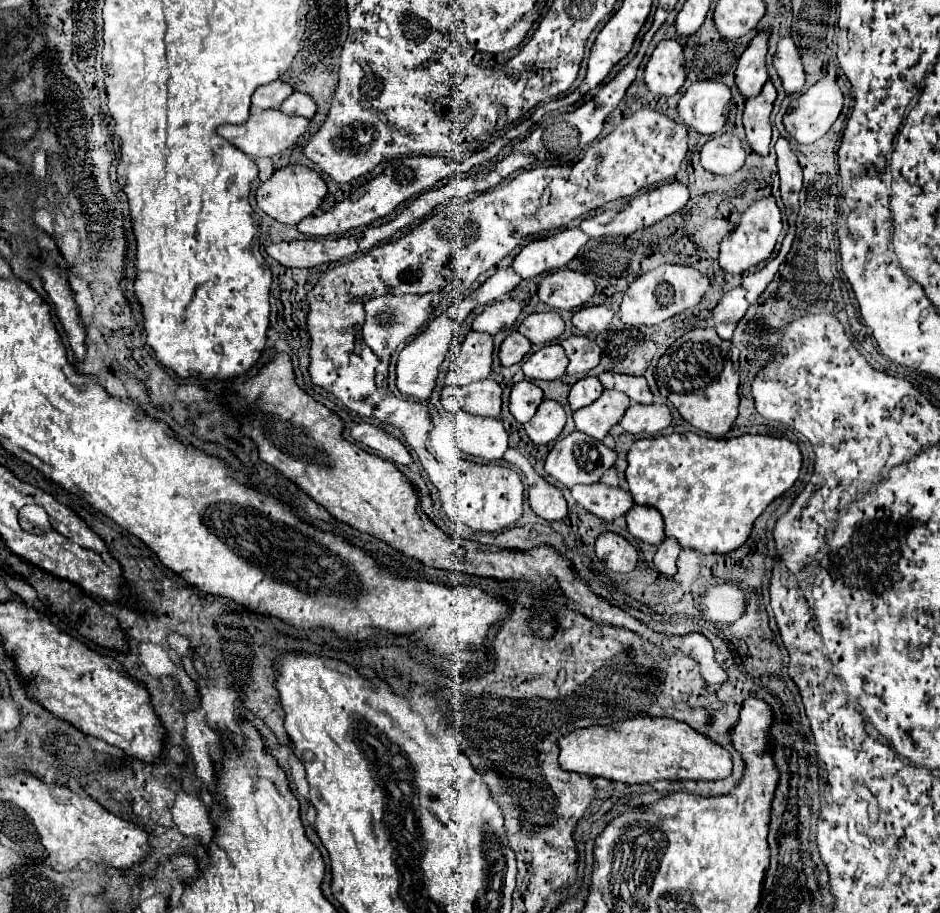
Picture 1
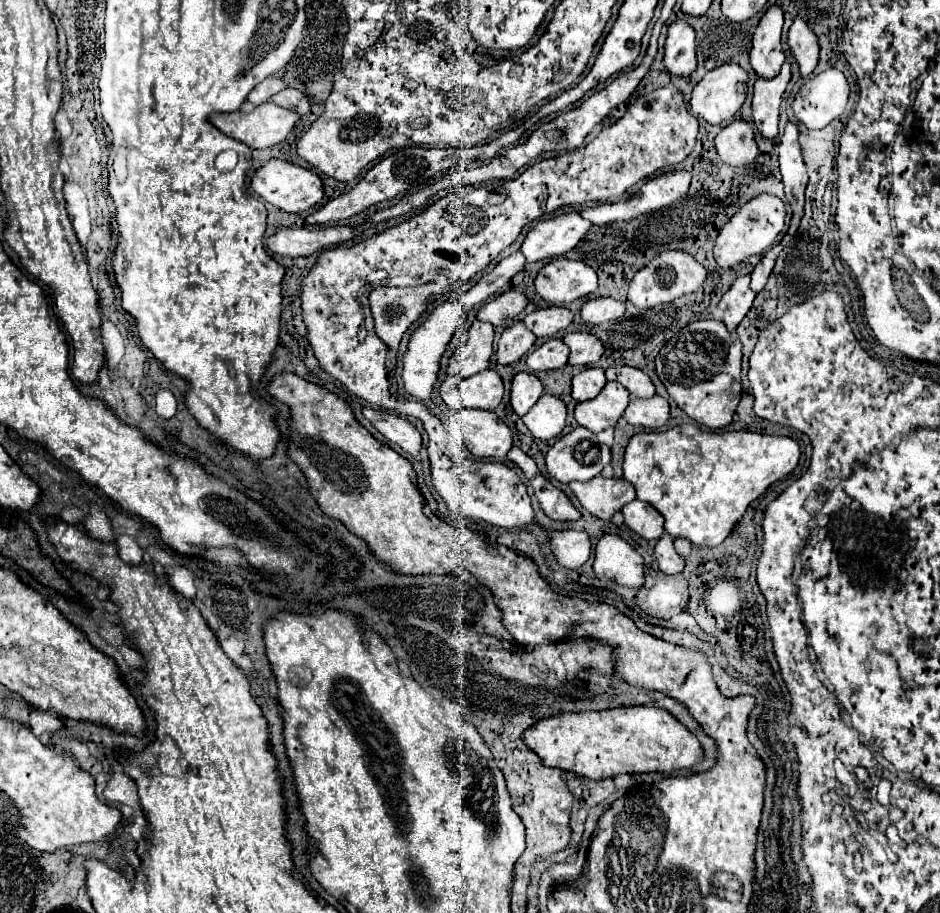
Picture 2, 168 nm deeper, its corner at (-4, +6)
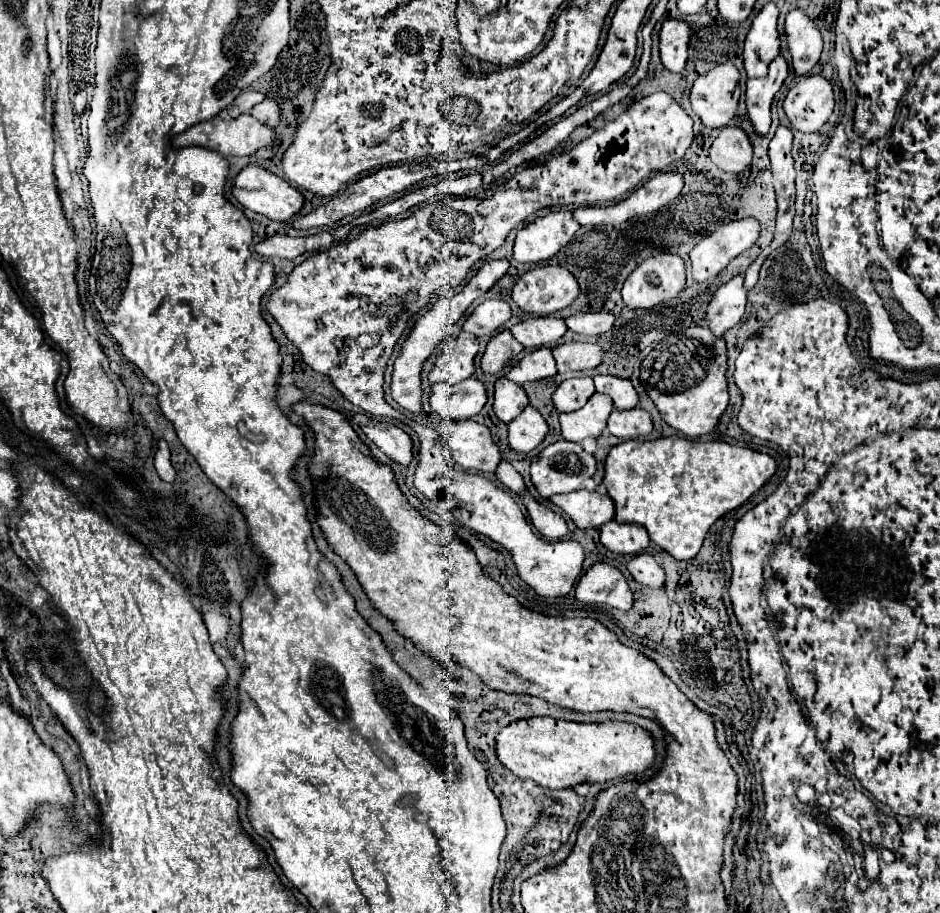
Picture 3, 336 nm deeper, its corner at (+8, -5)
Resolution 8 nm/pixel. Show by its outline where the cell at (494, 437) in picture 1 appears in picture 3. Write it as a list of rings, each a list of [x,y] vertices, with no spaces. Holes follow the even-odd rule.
[[[472,419],[452,423],[448,445],[452,457],[462,469],[494,473],[502,461],[500,449],[490,437],[490,429]]]

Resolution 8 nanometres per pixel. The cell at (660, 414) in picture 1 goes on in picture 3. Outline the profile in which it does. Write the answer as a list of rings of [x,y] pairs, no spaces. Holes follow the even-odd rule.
[[[634,407],[628,411],[614,409],[608,419],[608,431],[620,439],[646,437],[652,433],[652,429],[654,429],[654,425],[652,425],[650,415],[640,407]]]

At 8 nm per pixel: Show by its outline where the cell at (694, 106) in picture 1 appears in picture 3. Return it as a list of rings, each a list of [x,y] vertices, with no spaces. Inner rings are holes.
[[[730,63],[718,65],[694,81],[690,103],[704,127],[720,129],[732,121],[740,99],[738,81],[740,73]]]

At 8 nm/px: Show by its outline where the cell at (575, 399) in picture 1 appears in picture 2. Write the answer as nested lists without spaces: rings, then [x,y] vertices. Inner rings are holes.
[[[588,368],[572,378],[572,398],[576,402],[592,400],[596,394],[600,394],[604,384],[606,384],[604,370],[602,368]]]

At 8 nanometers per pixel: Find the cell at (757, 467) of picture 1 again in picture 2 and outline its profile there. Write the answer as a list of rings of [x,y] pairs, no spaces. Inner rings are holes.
[[[680,424],[664,432],[634,434],[624,452],[624,480],[636,488],[636,498],[654,506],[664,516],[670,536],[688,538],[696,546],[718,546],[730,536],[734,524],[744,516],[748,504],[764,490],[790,474],[800,458],[800,448],[786,436],[764,436],[754,432],[712,432],[696,424]]]

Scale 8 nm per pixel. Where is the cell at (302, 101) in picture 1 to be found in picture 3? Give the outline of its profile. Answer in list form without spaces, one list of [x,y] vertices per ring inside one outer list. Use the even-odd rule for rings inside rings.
[[[264,99],[250,111],[258,121],[262,121],[268,127],[276,127],[280,123],[280,107],[272,99]]]

